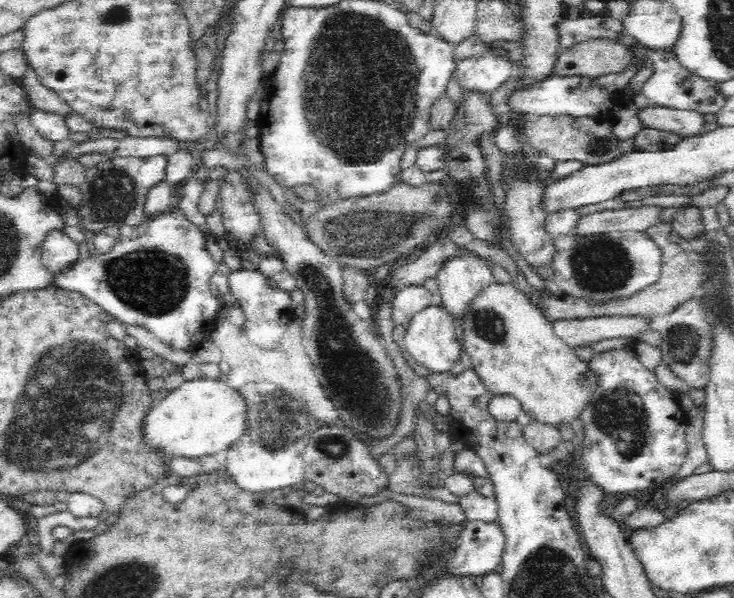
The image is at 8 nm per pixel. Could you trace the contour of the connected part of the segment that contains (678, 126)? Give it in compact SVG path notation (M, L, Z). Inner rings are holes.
M647 106L642 108L638 115L642 117L644 127L673 132L682 139L701 135L702 130L706 130L706 118L695 110Z

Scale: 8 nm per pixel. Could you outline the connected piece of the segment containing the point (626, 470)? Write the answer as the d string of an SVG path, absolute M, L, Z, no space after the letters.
M613 349L596 353L588 364L588 370L596 379L595 389L583 404L579 418L584 423L582 464L592 481L604 492L614 494L644 490L650 484L660 484L670 480L684 464L687 455L685 441L686 414L677 394L660 384L656 375L644 367L633 352Z

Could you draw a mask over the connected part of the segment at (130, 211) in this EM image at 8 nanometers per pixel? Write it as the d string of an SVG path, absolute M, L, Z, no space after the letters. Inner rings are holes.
M157 154L146 158L113 156L102 157L93 167L87 168L86 180L78 186L84 192L82 204L78 206L81 228L86 232L100 232L108 226L138 226L145 220L144 204L150 189L166 180L168 155Z

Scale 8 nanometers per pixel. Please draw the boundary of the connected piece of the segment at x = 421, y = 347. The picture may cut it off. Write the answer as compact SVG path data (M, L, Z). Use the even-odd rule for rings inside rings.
M430 306L426 311L418 312L407 327L402 341L402 347L410 356L424 366L429 372L442 374L449 372L459 359L462 346L456 335L454 324L456 320L442 306Z

